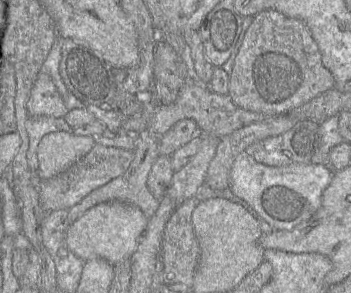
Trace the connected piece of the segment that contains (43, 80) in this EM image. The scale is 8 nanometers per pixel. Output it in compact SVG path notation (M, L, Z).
M43 71L39 72L30 90L26 108L31 117L63 118L69 111L51 77Z

